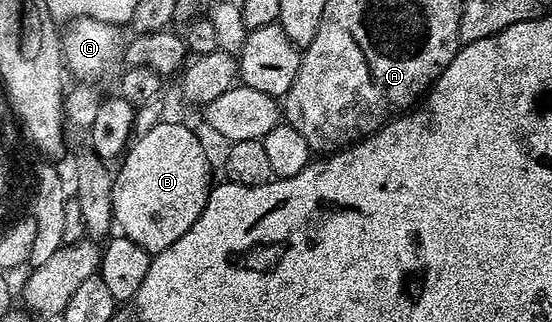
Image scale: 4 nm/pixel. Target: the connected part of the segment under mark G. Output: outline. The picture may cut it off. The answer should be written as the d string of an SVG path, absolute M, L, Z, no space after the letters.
M75 19L68 24L63 35L65 66L68 74L77 79L101 79L105 71L109 71L125 55L125 63L134 67L150 67L163 77L176 76L186 66L187 48L185 40L173 29L151 32L149 35L132 36L125 47L125 39L121 36L122 28L115 23L103 23L94 19Z

